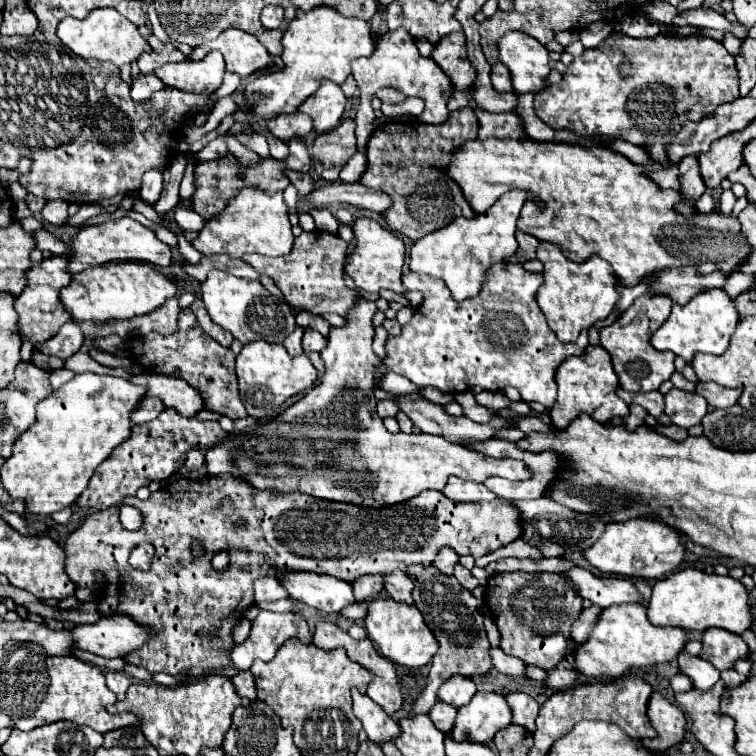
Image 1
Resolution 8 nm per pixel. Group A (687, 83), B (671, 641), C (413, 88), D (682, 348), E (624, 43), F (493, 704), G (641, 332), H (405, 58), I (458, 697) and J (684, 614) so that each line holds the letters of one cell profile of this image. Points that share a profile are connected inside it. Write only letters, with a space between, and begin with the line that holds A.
A E
B
C H
D
F
G
I
J

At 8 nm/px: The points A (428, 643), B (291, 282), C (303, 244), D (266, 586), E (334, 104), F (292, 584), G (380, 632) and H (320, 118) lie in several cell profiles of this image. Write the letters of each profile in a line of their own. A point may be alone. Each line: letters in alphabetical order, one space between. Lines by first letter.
A G
B C
D
E H
F

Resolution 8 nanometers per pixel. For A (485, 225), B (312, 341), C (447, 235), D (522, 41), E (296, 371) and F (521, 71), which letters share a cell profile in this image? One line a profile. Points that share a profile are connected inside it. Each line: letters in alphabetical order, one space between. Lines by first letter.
A C
B
D F
E

